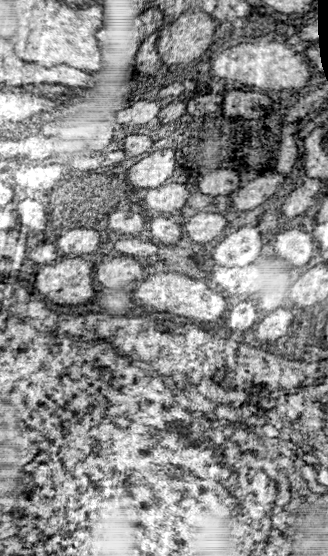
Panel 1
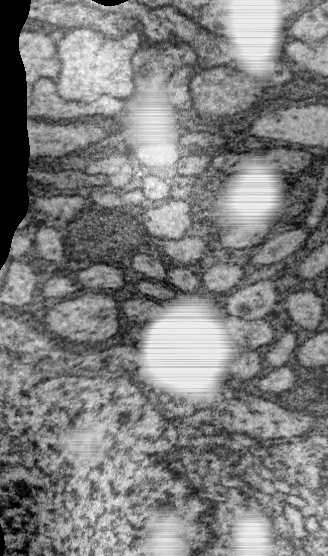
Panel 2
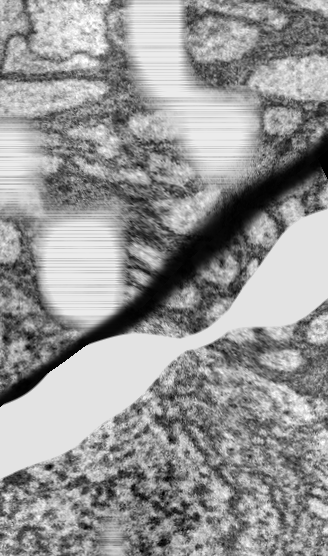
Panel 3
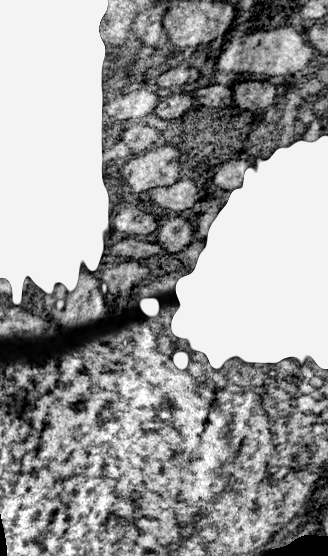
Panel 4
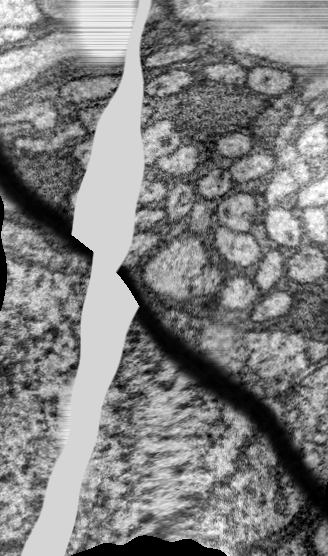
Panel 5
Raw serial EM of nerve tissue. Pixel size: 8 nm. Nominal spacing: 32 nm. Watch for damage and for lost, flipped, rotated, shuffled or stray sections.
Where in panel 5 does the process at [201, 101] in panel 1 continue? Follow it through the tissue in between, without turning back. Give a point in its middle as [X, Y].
[234, 74]

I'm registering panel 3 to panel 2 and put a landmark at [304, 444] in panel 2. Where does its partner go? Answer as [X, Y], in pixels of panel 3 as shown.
[324, 430]

